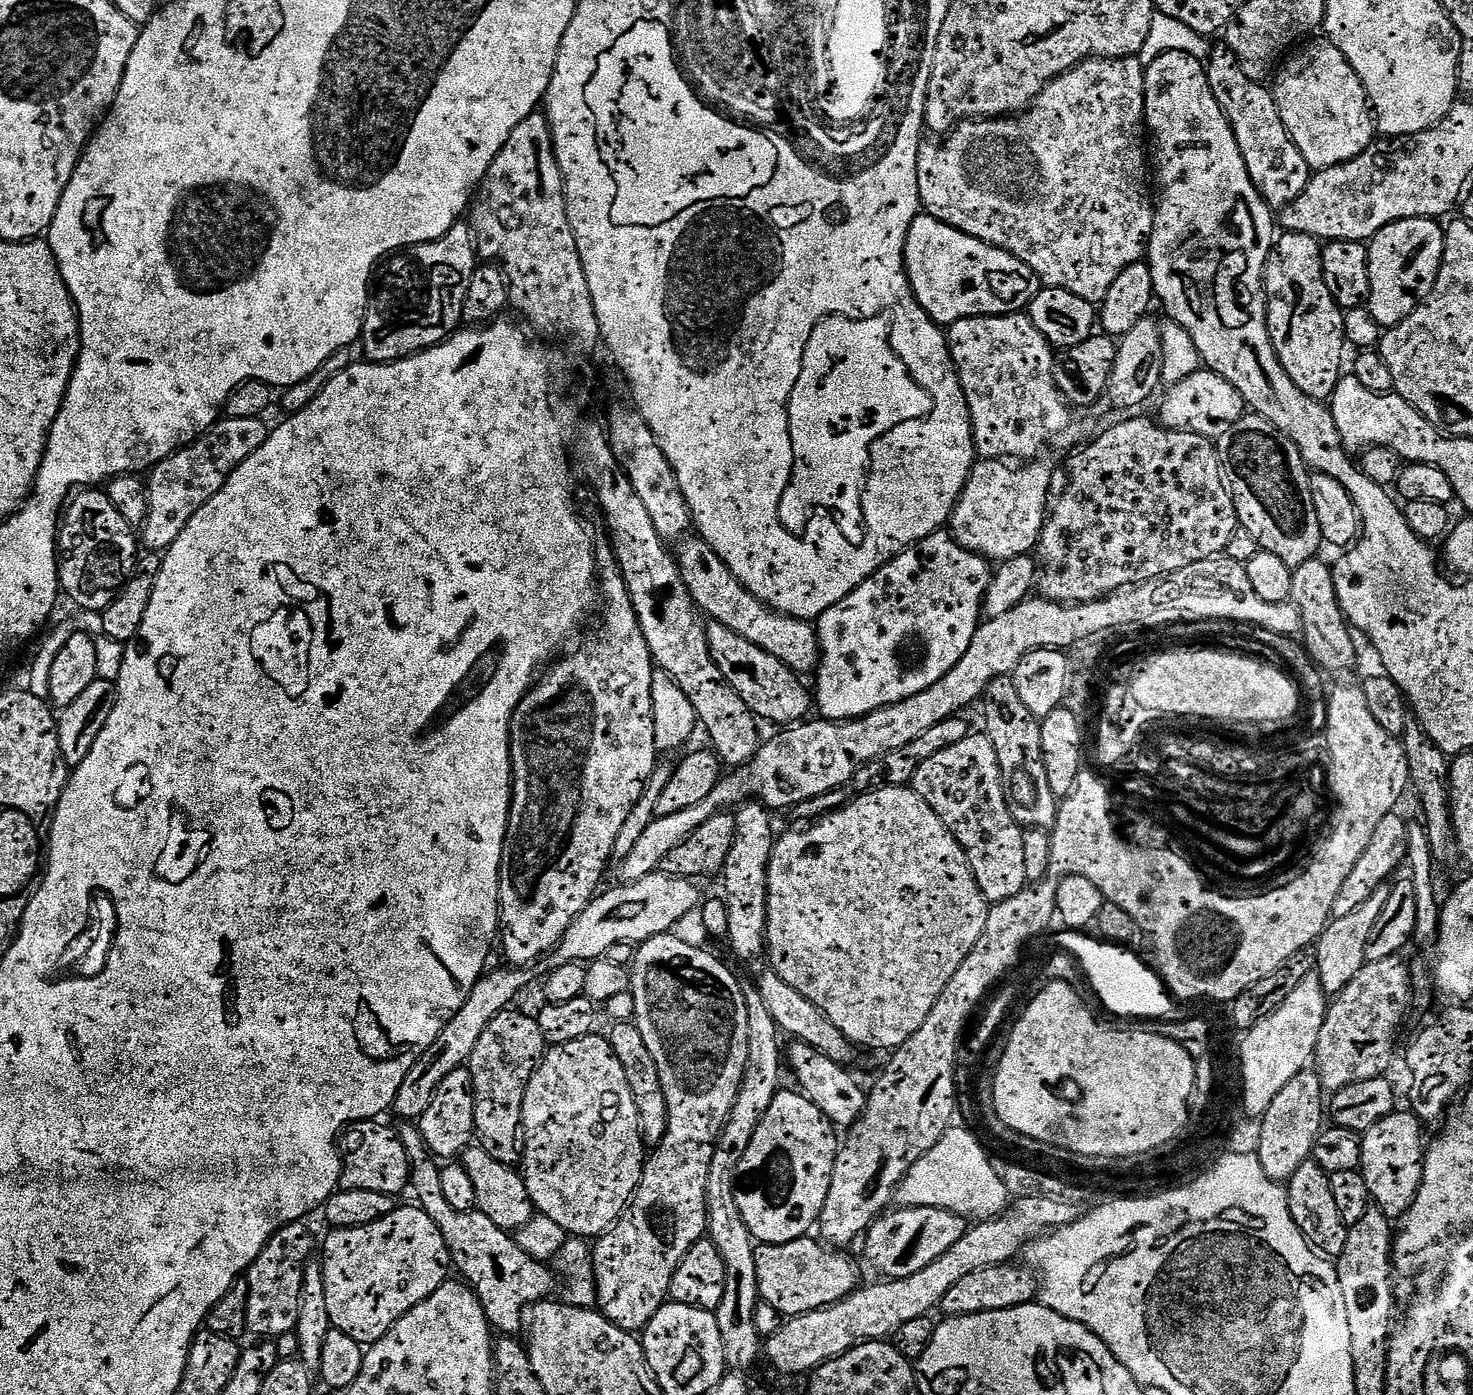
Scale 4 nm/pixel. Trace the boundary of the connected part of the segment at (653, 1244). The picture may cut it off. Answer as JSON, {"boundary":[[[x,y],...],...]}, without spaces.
{"boundary":[[[667,935],[652,937],[635,949],[636,965],[630,968],[630,996],[637,1000],[636,1017],[634,1023],[636,1029],[642,1034],[642,1042],[646,1050],[650,1050],[650,1058],[658,1066],[658,1074],[662,1082],[662,1090],[668,1107],[668,1129],[662,1138],[662,1142],[655,1145],[656,1152],[647,1157],[644,1165],[644,1173],[640,1179],[640,1186],[636,1195],[632,1197],[632,1203],[627,1212],[617,1220],[614,1230],[610,1230],[606,1237],[606,1311],[608,1317],[622,1330],[633,1334],[643,1333],[644,1327],[654,1318],[654,1314],[669,1299],[668,1291],[670,1282],[682,1262],[682,1258],[698,1241],[705,1239],[708,1232],[708,1202],[707,1202],[707,1176],[710,1174],[711,1159],[714,1158],[716,1143],[720,1133],[730,1118],[734,1109],[735,1100],[738,1098],[740,1087],[743,1082],[743,1074],[746,1070],[748,1056],[747,1040],[747,1008],[746,998],[743,997],[741,977],[735,976],[714,953],[708,952],[707,947],[700,947],[691,939],[682,942],[681,939]]]}

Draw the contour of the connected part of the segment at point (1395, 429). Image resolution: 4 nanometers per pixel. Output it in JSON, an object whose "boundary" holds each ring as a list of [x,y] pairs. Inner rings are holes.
{"boundary":[[[1345,375],[1330,397],[1338,434],[1345,449],[1349,453],[1360,454],[1370,449],[1370,442],[1394,442],[1388,449],[1397,452],[1401,461],[1420,464],[1420,409],[1414,404],[1406,406],[1406,400],[1399,394],[1390,394],[1390,402],[1386,402],[1386,394],[1378,402],[1364,402],[1360,398],[1360,387],[1364,383],[1361,377]]]}

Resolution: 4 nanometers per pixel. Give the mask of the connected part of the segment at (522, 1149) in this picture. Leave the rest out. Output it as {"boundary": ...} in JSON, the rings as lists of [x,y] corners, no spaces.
{"boundary":[[[505,1010],[488,1025],[475,1048],[476,1072],[481,1076],[476,1084],[476,1127],[478,1140],[498,1158],[519,1161],[526,1152],[526,1105],[528,1090],[540,1073],[544,1059],[552,1051],[553,1039],[543,1023],[535,1024],[520,1012]]]}

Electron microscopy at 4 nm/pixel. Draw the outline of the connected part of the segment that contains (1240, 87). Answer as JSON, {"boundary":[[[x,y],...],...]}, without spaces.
{"boundary":[[[1228,46],[1222,52],[1222,68],[1207,69],[1211,89],[1224,105],[1236,131],[1236,141],[1243,152],[1247,170],[1256,183],[1256,189],[1274,212],[1291,207],[1307,188],[1311,180],[1312,169],[1305,156],[1290,140],[1285,124],[1281,120],[1276,97],[1259,81],[1253,81],[1244,72],[1239,62],[1239,55],[1233,47]]]}

